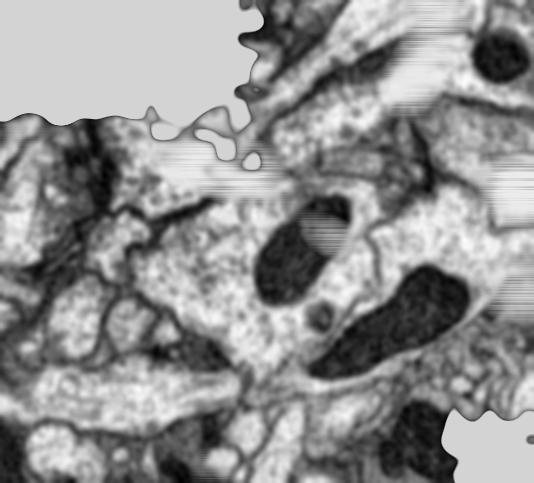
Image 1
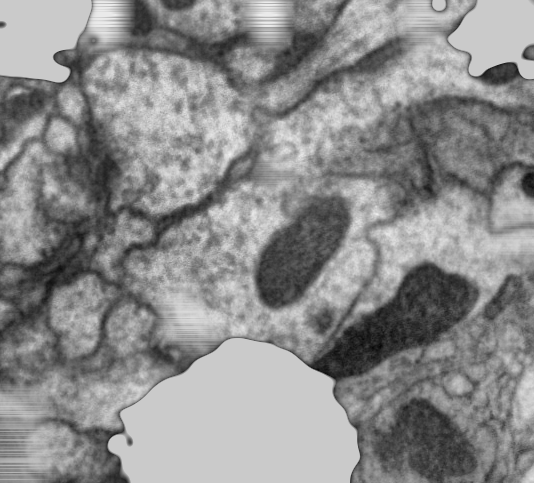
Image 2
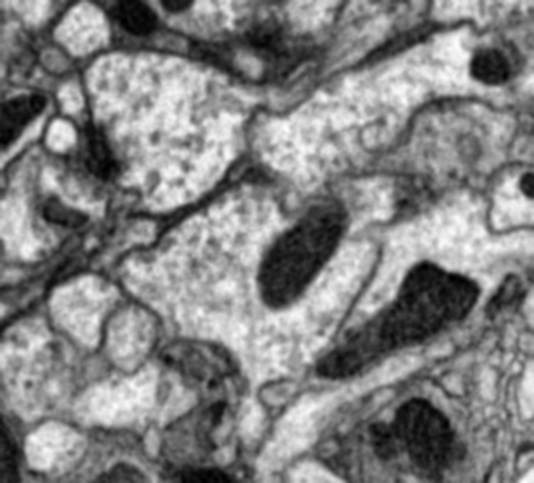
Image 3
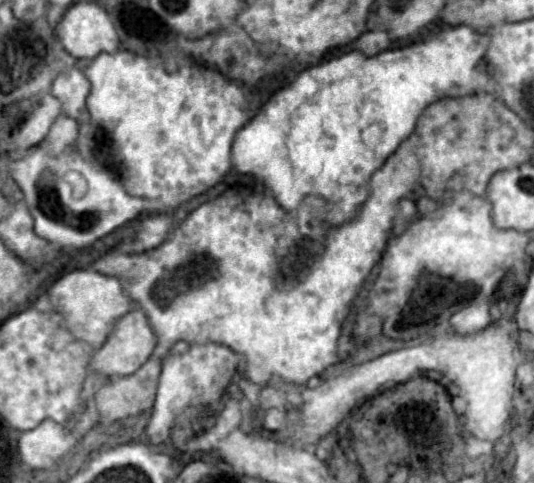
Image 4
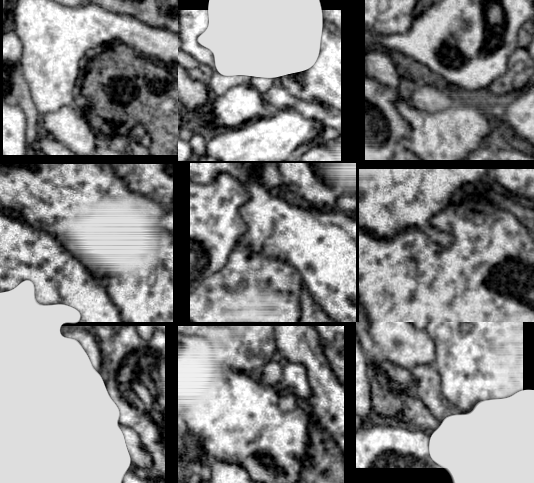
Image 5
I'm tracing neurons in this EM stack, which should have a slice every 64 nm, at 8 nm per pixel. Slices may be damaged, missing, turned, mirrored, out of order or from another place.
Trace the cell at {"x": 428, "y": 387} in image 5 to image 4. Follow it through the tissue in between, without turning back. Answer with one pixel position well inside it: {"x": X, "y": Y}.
{"x": 85, "y": 418}

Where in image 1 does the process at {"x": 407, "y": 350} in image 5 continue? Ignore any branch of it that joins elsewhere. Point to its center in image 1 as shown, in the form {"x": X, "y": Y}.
{"x": 129, "y": 320}

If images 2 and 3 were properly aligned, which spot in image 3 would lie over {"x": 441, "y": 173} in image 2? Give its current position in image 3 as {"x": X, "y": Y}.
{"x": 441, "y": 173}

